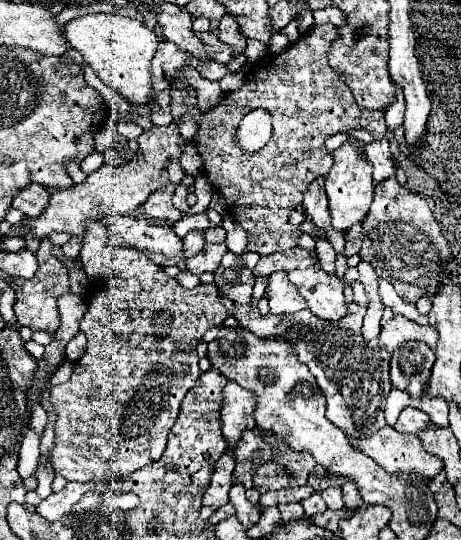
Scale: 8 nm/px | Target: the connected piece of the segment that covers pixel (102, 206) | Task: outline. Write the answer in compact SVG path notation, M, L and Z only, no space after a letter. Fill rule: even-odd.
M166 125L166 127L152 127L144 131L138 137L138 143L142 153L136 155L134 161L122 167L102 165L96 173L88 175L84 183L52 193L50 205L44 211L44 215L40 215L40 219L28 219L32 233L38 239L42 239L54 231L64 231L64 233L70 233L72 237L84 239L84 233L86 233L84 223L88 219L98 219L100 215L124 215L136 209L138 205L142 205L150 193L168 185L168 173L164 165L168 163L168 159L180 159L182 147L188 141L178 133L176 125Z

